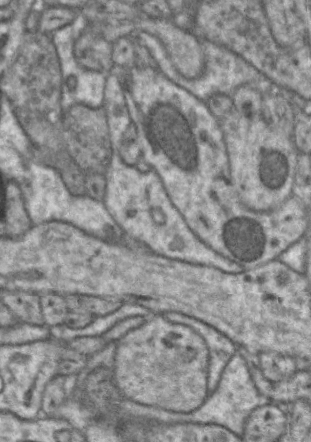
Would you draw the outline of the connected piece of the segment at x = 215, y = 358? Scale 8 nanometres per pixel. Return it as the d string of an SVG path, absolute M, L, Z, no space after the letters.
M174 311L162 315L170 322L191 327L206 342L209 351L207 396L211 395L218 386L226 364L237 352L237 345L214 327L194 317Z

